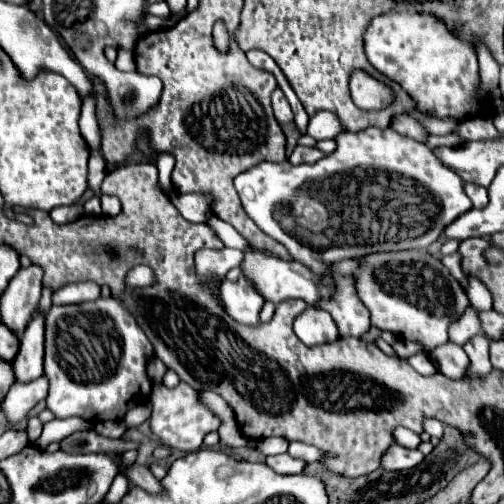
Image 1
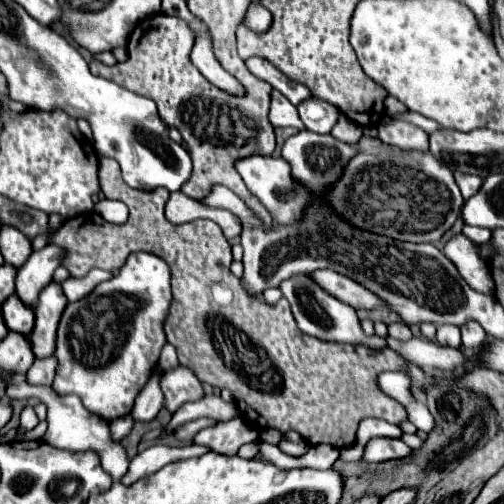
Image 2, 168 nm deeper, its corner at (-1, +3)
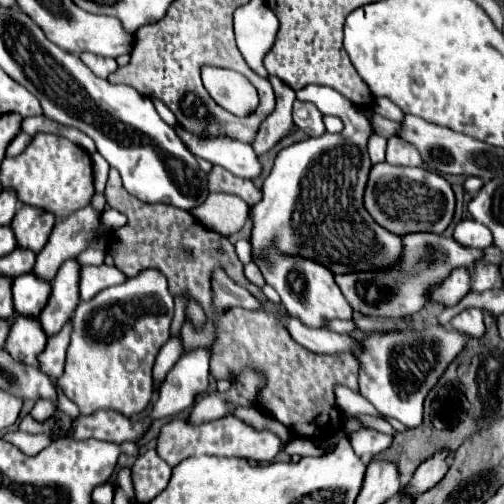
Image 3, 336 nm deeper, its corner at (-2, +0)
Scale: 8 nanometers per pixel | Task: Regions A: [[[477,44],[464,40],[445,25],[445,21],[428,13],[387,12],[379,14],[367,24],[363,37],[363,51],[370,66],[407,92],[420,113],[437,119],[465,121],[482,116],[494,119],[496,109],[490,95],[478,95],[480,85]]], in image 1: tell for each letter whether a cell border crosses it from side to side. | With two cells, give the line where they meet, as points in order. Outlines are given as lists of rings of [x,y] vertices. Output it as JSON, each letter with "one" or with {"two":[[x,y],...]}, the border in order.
{"A":"one"}

